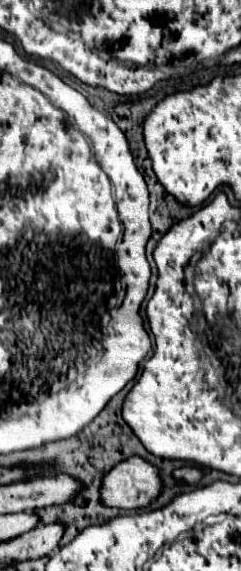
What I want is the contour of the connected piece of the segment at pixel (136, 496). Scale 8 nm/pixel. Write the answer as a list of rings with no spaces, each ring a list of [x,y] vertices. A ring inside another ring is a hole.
[[[132,455],[128,459],[120,461],[118,465],[114,465],[104,475],[104,481],[100,485],[100,503],[104,507],[134,511],[134,509],[142,509],[142,507],[152,505],[160,497],[162,489],[164,489],[164,483],[162,483],[162,477],[160,477],[160,469],[146,459]]]

